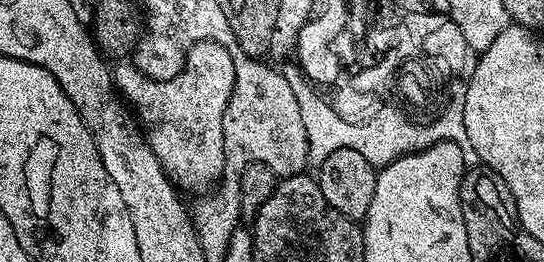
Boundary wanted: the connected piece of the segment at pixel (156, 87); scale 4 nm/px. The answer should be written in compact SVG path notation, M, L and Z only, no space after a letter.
M218 40L193 44L176 78L148 80L133 62L118 62L112 68L114 86L123 101L132 106L157 160L175 185L184 190L215 185L226 170L224 110L236 82L236 56Z

